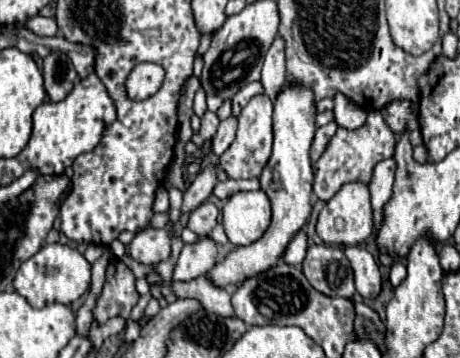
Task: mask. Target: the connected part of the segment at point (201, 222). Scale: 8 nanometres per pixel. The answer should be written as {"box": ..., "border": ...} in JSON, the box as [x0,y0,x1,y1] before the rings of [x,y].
{"box":[188,201,218,237],"border":[[[206,201],[190,213],[188,229],[192,229],[196,235],[206,235],[208,237],[216,223],[218,223],[218,207],[212,201]]]}

